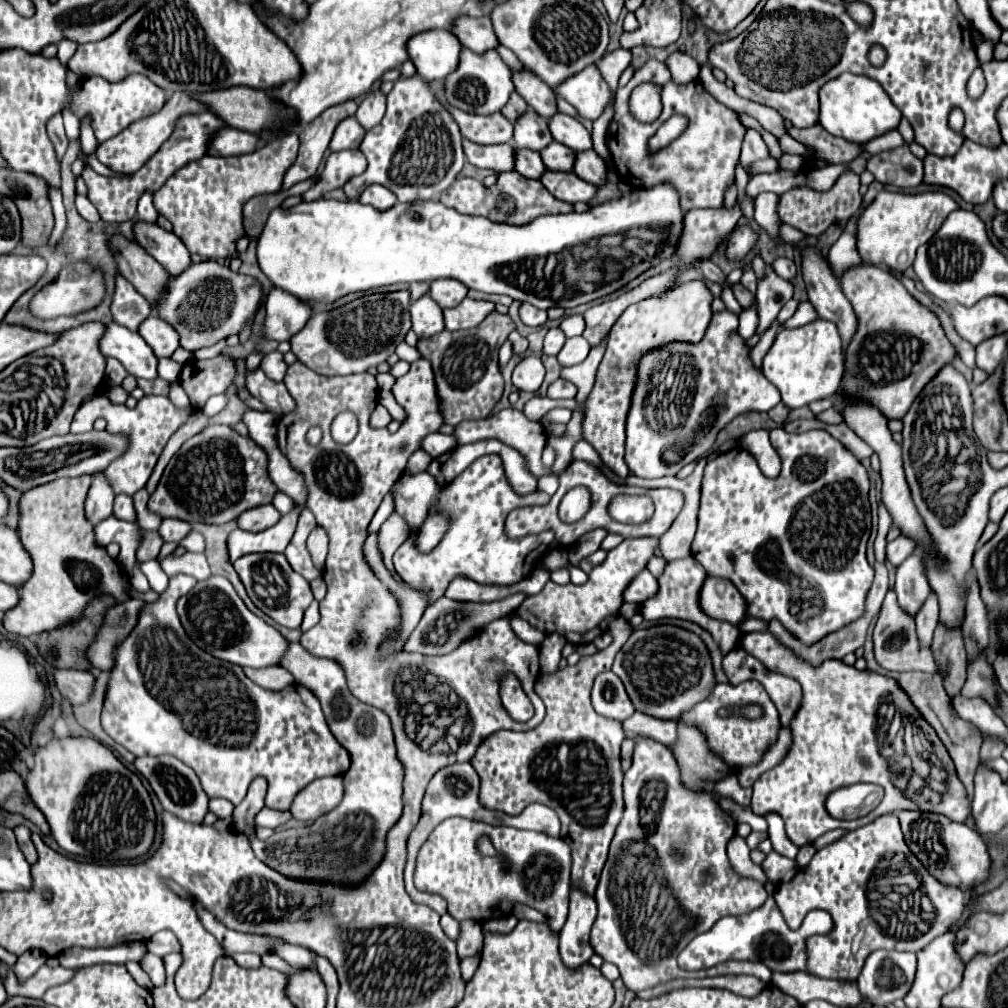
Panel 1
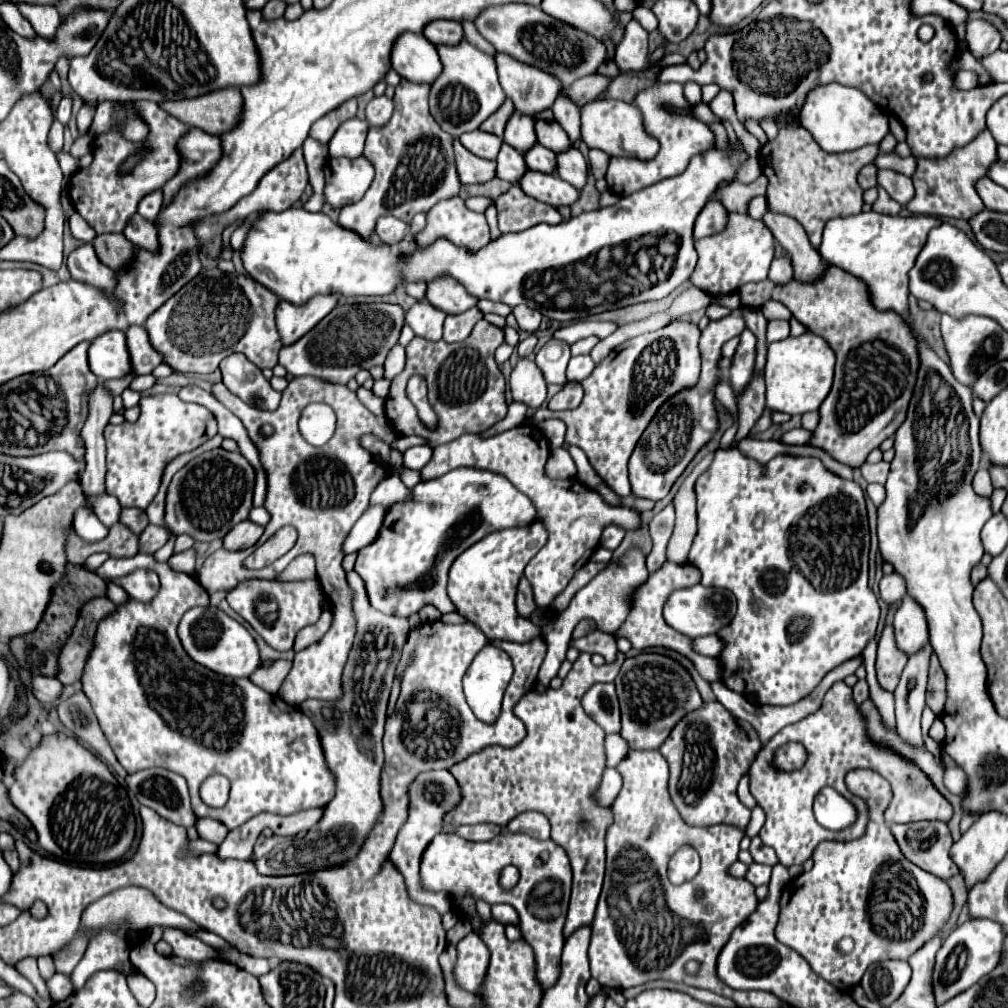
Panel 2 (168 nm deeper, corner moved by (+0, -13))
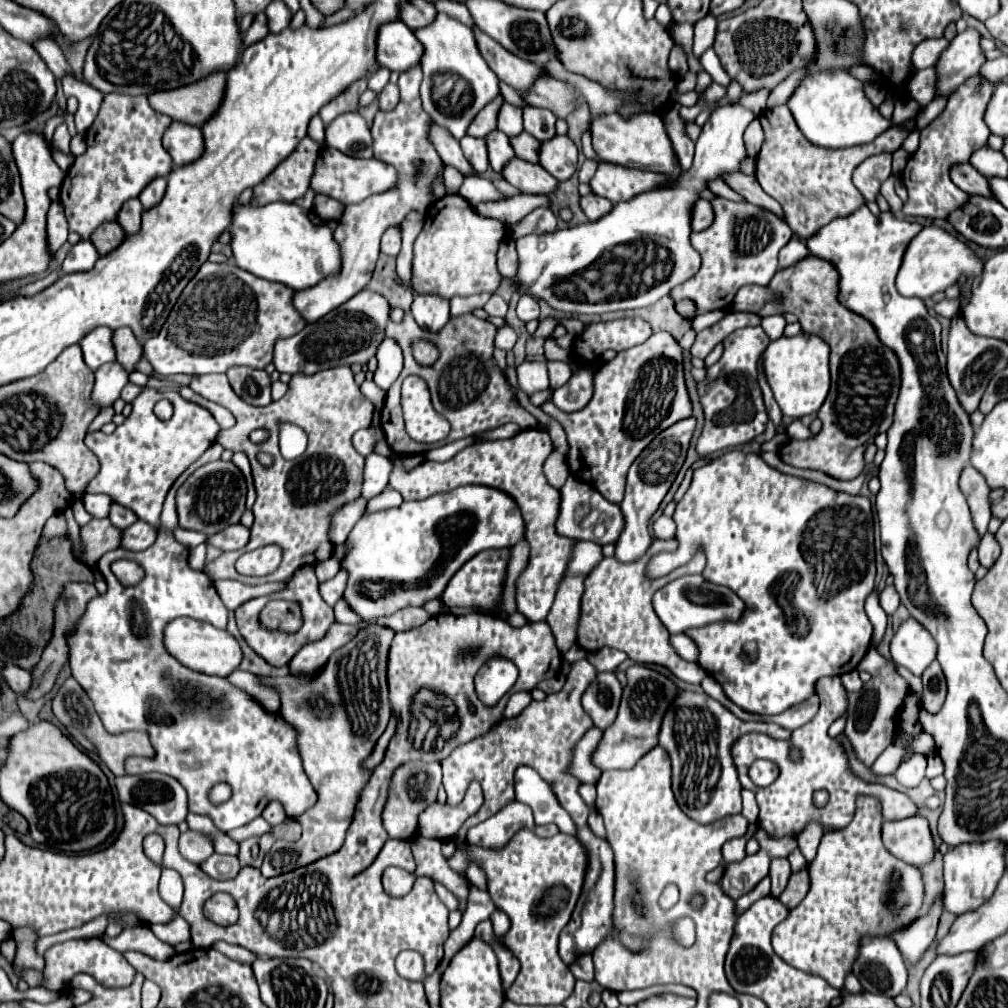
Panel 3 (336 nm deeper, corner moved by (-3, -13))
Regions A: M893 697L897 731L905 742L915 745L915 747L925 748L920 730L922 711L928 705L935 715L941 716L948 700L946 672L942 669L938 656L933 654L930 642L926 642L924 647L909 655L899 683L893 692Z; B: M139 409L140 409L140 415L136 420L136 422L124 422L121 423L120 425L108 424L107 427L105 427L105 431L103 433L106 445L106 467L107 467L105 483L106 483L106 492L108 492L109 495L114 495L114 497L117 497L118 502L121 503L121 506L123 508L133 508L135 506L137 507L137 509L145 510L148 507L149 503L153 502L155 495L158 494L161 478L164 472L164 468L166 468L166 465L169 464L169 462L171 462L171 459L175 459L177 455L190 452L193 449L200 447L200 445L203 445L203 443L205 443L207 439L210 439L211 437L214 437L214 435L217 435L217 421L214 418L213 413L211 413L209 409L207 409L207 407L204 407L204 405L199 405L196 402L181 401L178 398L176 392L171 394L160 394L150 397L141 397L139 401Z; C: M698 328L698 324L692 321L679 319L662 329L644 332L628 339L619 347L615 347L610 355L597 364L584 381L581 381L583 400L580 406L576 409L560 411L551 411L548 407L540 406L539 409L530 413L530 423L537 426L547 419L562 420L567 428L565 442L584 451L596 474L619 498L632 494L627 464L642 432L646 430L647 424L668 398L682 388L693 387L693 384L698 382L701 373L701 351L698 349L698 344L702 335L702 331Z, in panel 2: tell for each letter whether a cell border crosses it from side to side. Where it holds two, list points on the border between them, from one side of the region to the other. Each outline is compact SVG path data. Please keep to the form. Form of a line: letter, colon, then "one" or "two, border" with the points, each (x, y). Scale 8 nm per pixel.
A: two, border (932, 653), (929, 658), (924, 700), (927, 704)
B: one
C: one

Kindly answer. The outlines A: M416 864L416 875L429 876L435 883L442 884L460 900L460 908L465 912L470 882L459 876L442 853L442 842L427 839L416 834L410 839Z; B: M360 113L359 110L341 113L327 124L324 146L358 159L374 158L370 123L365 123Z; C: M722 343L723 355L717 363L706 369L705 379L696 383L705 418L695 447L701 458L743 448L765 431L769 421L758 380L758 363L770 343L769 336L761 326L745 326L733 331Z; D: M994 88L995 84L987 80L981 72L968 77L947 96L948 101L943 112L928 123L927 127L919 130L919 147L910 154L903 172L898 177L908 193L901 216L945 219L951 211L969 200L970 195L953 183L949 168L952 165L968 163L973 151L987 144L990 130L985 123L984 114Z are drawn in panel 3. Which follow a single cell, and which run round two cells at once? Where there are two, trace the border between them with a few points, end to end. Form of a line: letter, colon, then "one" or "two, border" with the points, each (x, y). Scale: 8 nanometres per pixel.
A: one
B: one
C: one
D: one

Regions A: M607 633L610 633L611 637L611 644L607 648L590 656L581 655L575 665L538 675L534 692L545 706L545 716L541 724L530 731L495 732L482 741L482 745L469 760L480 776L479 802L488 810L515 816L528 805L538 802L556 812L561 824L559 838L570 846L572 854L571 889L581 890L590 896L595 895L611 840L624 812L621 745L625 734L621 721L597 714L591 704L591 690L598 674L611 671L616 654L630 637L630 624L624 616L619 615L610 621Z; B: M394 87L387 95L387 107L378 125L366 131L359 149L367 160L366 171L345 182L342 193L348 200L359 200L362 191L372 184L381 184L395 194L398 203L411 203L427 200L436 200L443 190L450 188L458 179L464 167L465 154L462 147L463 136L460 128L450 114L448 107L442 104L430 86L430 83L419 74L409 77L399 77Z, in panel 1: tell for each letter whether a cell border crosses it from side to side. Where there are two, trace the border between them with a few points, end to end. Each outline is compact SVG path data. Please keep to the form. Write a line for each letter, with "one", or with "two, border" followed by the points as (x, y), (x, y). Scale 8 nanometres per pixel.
A: one
B: one

